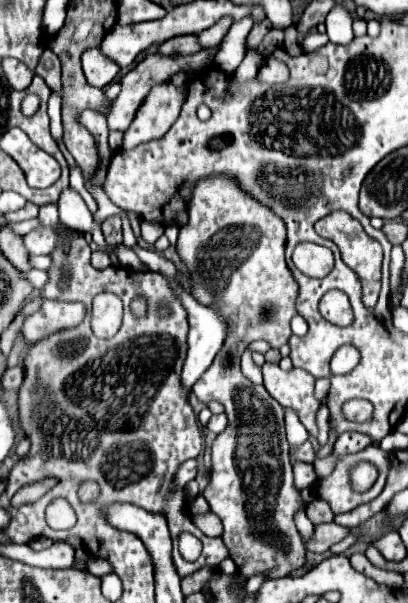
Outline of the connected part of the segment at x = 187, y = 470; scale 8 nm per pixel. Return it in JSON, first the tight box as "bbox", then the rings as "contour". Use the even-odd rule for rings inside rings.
{"bbox":[176,460,198,488],"contour":[[[188,460],[188,462],[184,462],[184,464],[176,470],[176,484],[178,484],[178,488],[182,488],[182,486],[186,486],[186,482],[194,480],[196,474],[198,474],[196,460]]]}

